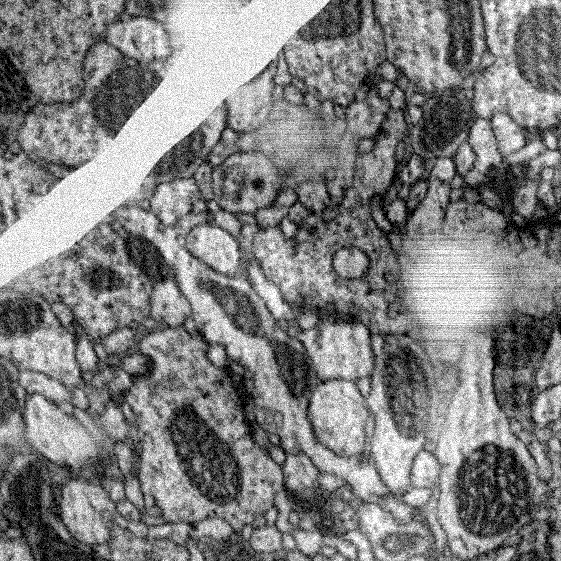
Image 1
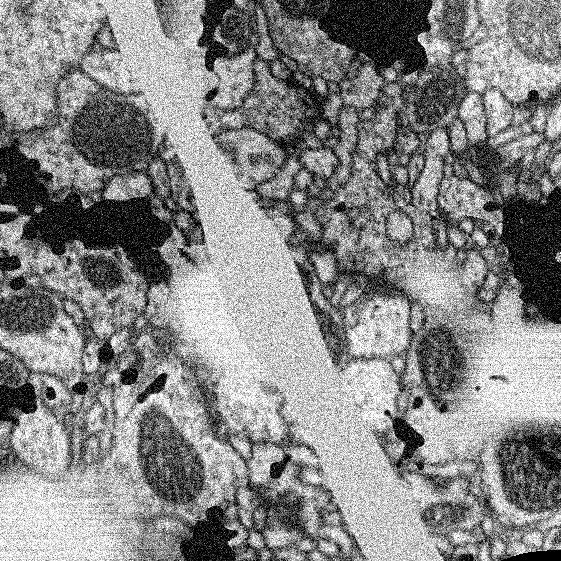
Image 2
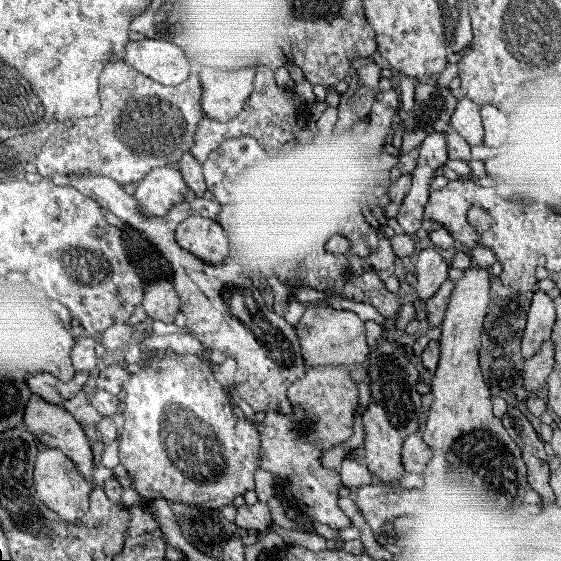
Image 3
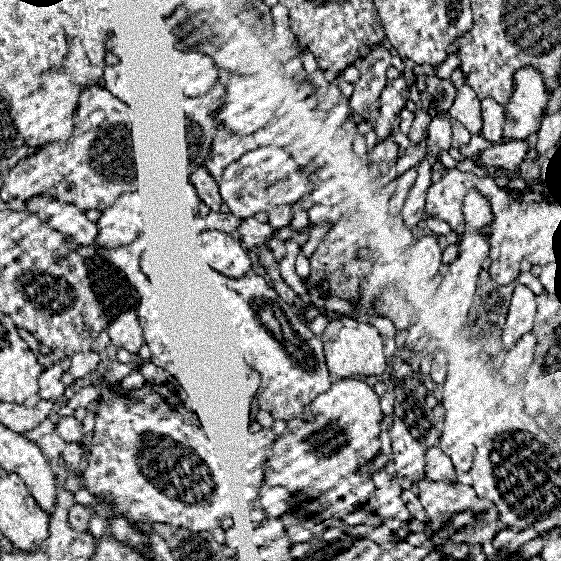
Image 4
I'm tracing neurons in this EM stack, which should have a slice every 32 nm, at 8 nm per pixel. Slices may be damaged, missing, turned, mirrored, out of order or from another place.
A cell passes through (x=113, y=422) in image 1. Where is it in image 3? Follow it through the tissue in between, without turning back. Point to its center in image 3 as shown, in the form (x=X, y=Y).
(x=105, y=402)

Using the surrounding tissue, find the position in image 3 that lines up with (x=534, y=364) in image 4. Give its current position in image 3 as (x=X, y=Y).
(x=554, y=368)

